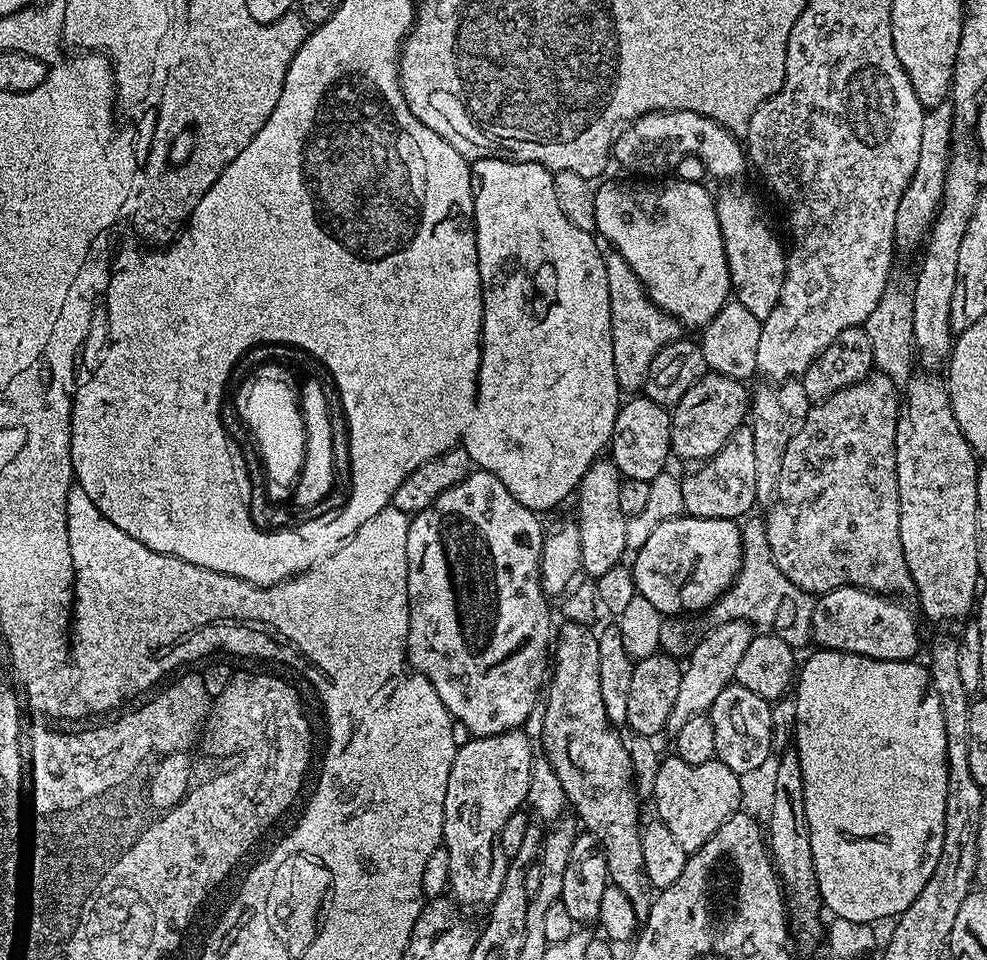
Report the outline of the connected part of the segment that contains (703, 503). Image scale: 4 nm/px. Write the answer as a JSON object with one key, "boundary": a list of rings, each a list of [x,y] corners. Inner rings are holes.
{"boundary":[[[742,426],[722,446],[712,459],[701,463],[697,472],[681,479],[684,511],[698,518],[726,518],[739,521],[753,511],[756,504],[754,486],[754,434],[751,427]]]}

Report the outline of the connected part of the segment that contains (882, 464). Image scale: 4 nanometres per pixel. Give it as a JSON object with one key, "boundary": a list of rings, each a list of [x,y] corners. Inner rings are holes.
{"boundary":[[[873,370],[865,380],[859,380],[854,386],[846,386],[838,390],[838,394],[830,394],[830,398],[813,403],[809,407],[804,424],[790,438],[790,446],[786,446],[786,454],[782,458],[782,471],[778,474],[776,498],[766,512],[768,529],[768,549],[782,574],[794,582],[803,592],[823,594],[833,592],[836,588],[865,588],[868,592],[881,594],[900,594],[896,592],[913,591],[912,576],[908,572],[906,554],[902,548],[900,533],[900,499],[898,498],[898,478],[896,477],[896,427],[900,417],[902,403],[901,389],[884,372]]]}

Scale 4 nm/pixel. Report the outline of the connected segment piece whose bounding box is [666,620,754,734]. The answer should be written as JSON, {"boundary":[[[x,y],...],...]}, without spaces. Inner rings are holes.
{"boundary":[[[726,620],[715,625],[716,629],[713,632],[708,632],[696,644],[696,649],[692,652],[692,657],[689,658],[688,664],[686,660],[686,667],[680,674],[680,685],[678,686],[678,696],[674,701],[673,710],[670,712],[667,731],[669,733],[676,733],[682,730],[682,725],[689,718],[701,716],[707,713],[712,707],[714,698],[718,698],[718,694],[722,694],[722,690],[730,683],[733,683],[736,675],[736,667],[742,654],[746,654],[746,646],[750,646],[754,629],[752,625],[746,620]]]}

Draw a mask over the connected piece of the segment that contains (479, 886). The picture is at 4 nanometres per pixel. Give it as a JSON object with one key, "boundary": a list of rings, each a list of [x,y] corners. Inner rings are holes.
{"boundary":[[[517,730],[503,732],[497,736],[478,736],[468,740],[466,746],[458,748],[454,754],[454,762],[450,766],[450,778],[446,782],[442,847],[448,851],[450,896],[461,909],[487,910],[498,898],[498,890],[502,890],[502,882],[508,869],[508,860],[500,848],[502,826],[506,826],[506,818],[510,818],[525,807],[528,791],[531,788],[534,750],[526,733],[527,731]]]}

